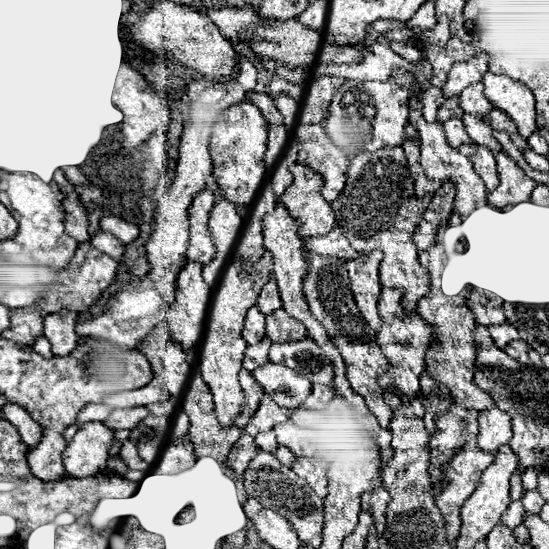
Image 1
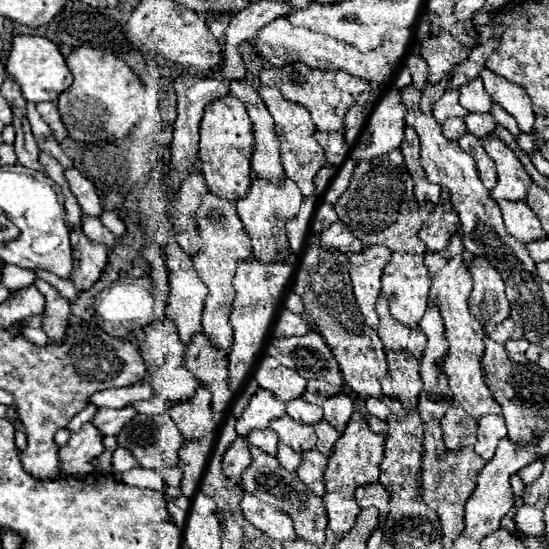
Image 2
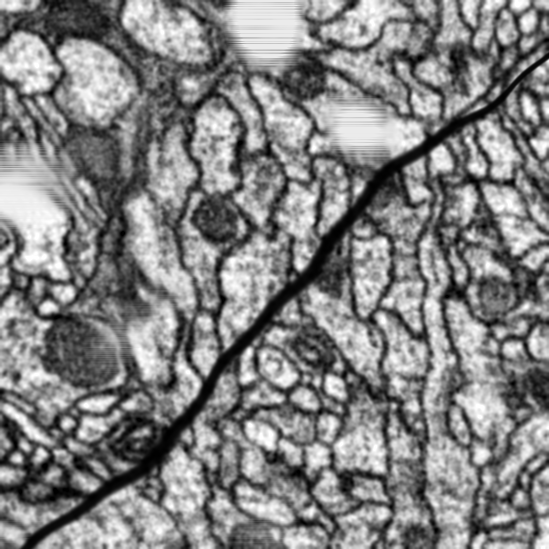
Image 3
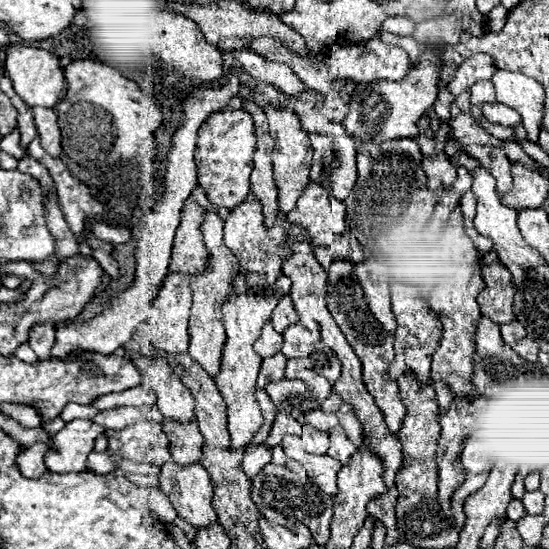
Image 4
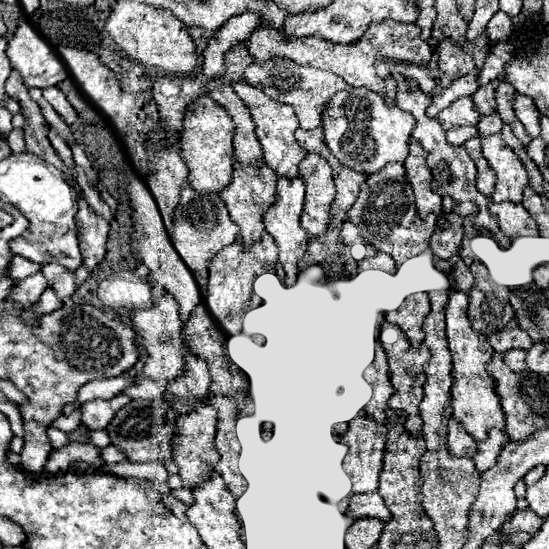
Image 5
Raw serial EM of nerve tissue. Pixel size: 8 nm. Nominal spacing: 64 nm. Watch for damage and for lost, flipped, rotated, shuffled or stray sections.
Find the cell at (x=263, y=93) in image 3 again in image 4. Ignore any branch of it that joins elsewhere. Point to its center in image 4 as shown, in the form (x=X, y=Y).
(x=293, y=154)

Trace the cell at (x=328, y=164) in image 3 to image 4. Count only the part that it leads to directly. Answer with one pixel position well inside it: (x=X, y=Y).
(x=322, y=227)

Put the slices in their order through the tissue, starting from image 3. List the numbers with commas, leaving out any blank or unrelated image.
3, 5, 2, 1, 4

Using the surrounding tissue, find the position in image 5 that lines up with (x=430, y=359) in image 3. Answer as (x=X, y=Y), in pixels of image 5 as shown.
(x=431, y=373)

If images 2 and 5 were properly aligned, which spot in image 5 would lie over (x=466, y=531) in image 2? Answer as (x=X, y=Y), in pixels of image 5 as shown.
(x=467, y=538)

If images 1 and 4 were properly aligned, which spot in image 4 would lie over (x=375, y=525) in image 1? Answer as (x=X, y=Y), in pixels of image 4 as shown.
(x=385, y=521)

